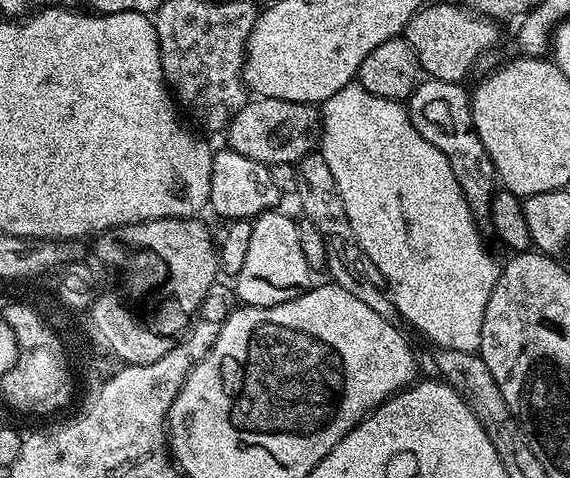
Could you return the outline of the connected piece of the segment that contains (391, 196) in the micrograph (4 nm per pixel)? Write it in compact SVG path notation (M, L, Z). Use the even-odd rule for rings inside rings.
M352 85L333 93L321 105L322 134L318 142L318 150L323 156L325 165L329 165L329 170L333 172L333 181L337 181L337 193L341 193L341 201L345 205L345 213L349 217L349 225L353 225L353 233L361 245L361 249L373 261L375 270L379 272L386 290L395 302L395 307L399 310L400 316L404 320L408 319L425 338L439 349L461 349L462 351L478 352L481 341L481 325L485 321L485 309L489 305L489 297L493 289L499 283L500 264L495 264L493 256L487 252L487 247L483 244L483 239L479 236L480 224L477 222L475 214L469 209L469 201L457 185L457 177L453 177L453 169L441 153L425 138L417 129L413 129L411 124L411 114L400 100L377 97L369 93L365 88Z

